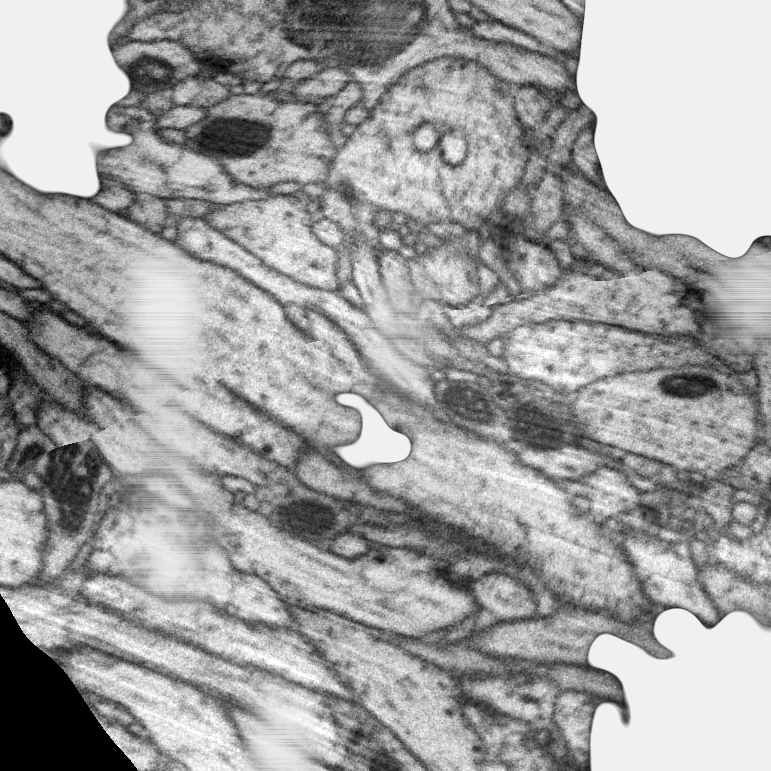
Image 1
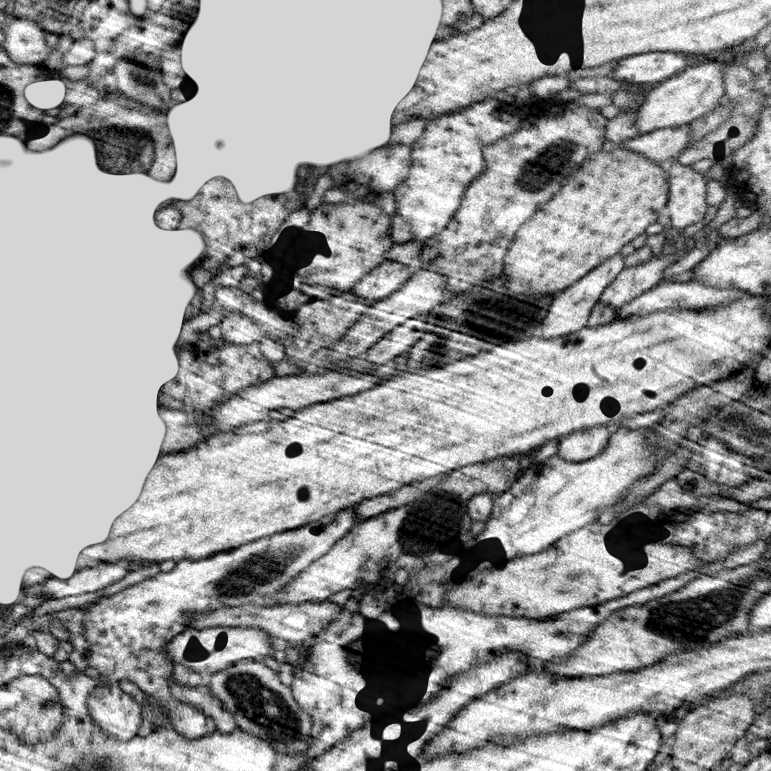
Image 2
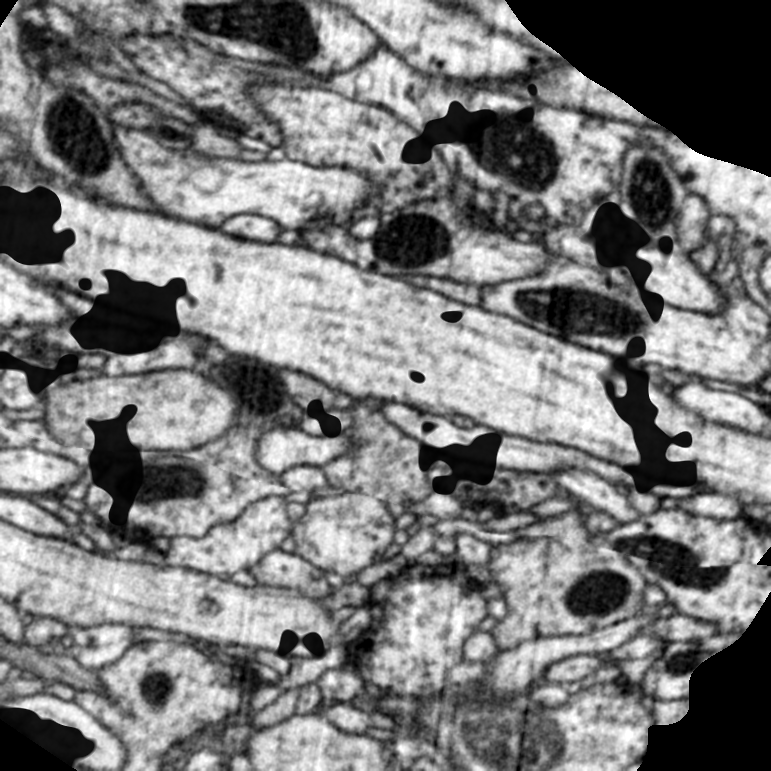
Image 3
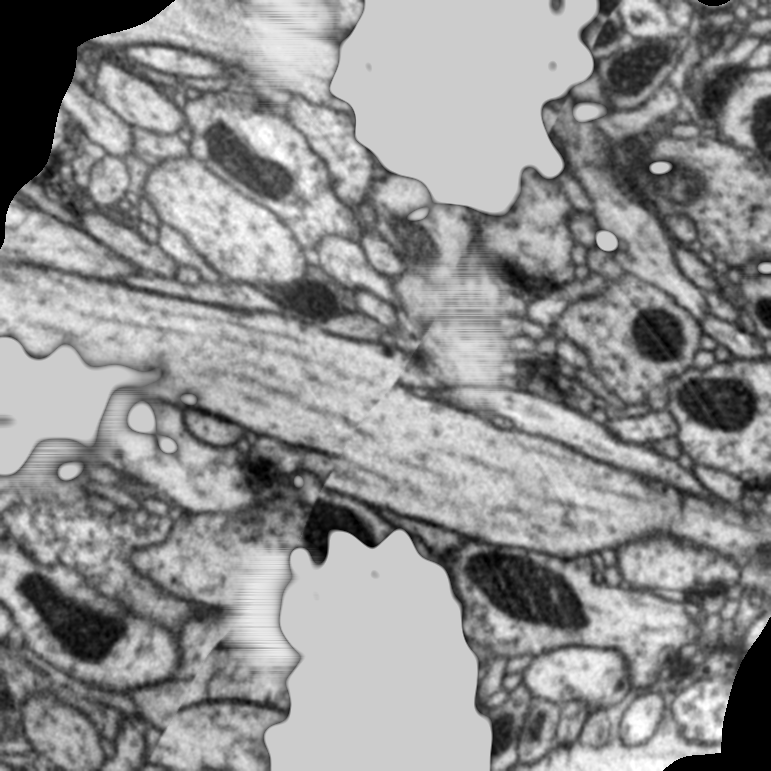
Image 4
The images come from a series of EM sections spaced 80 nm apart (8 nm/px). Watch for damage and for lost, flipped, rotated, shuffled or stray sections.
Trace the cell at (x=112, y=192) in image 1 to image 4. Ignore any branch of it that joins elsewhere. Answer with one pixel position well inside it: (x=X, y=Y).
(x=729, y=489)

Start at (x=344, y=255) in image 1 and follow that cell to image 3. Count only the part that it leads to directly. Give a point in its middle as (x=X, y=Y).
(x=418, y=622)

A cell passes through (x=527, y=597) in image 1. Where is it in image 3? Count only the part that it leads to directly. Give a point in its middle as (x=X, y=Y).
(x=260, y=228)

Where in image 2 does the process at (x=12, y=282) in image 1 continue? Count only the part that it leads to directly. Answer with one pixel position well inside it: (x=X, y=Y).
(x=90, y=580)

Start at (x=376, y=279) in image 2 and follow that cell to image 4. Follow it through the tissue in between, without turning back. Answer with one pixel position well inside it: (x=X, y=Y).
(x=380, y=257)

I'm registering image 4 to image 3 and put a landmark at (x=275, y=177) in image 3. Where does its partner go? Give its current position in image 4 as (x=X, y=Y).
(x=187, y=485)

